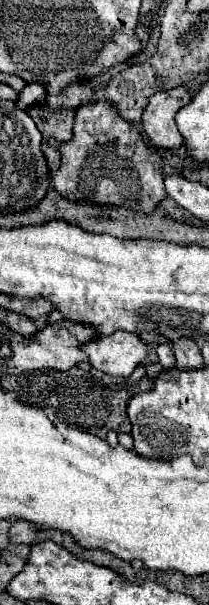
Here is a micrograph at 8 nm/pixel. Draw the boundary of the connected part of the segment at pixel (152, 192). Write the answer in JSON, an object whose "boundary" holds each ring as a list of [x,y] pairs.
{"boundary":[[[93,101],[77,109],[73,137],[59,145],[61,167],[53,175],[53,187],[67,199],[89,199],[135,211],[153,211],[167,195],[163,185],[163,159],[137,129],[117,117],[107,101]]]}

